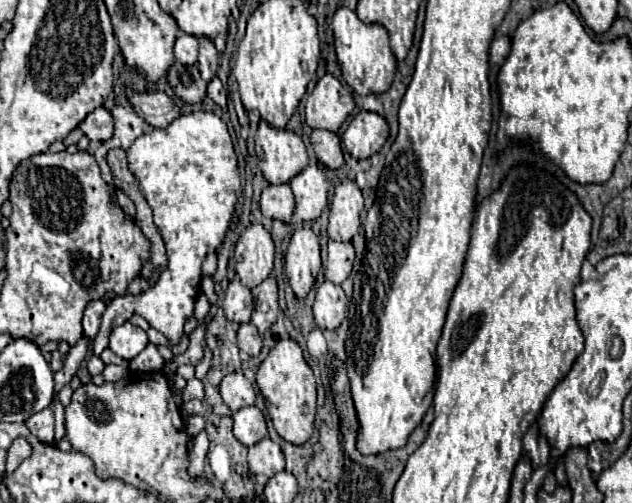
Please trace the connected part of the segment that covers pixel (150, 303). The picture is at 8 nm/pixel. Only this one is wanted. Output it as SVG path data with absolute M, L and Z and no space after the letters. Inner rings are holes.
M194 110L192 114L176 118L168 128L158 130L154 128L152 132L146 132L134 140L134 144L126 150L128 152L128 162L130 170L140 182L140 190L148 204L154 210L154 224L158 232L164 238L166 244L166 256L168 256L168 266L166 272L160 274L160 280L156 286L144 290L138 296L118 296L114 302L106 306L106 312L102 316L102 326L100 332L92 344L92 354L100 356L108 348L108 336L116 326L122 326L134 312L138 312L152 328L162 332L172 346L178 346L184 334L184 322L194 316L194 304L198 296L198 286L200 286L200 268L211 248L218 248L224 242L224 236L230 228L230 220L238 202L238 194L242 192L242 182L240 182L240 172L238 172L238 162L232 146L232 138L228 134L228 128L224 120L212 112L204 110Z

